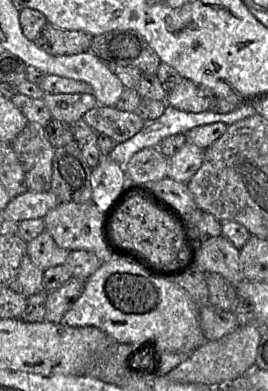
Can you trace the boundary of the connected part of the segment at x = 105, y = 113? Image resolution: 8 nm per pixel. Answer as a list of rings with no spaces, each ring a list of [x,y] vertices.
[[[98,105],[83,115],[84,121],[97,134],[105,134],[117,143],[125,142],[144,126],[144,120],[135,112]]]

